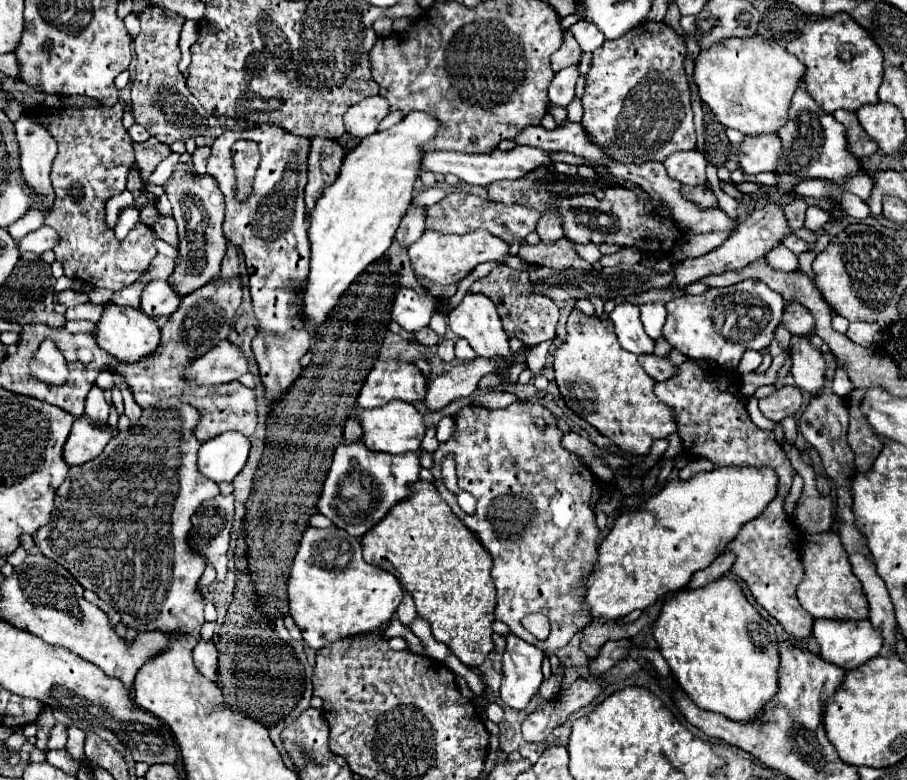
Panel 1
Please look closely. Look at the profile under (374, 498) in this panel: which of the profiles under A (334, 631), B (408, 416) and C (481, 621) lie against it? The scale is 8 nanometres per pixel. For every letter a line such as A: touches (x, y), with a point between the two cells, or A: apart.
A: touches (346, 532)
B: touches (387, 452)
C: touches (391, 508)

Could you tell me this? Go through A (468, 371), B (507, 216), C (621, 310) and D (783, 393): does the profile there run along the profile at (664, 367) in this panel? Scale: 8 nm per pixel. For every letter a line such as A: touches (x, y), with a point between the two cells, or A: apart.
A: apart
B: apart
C: touches (645, 354)
D: apart

